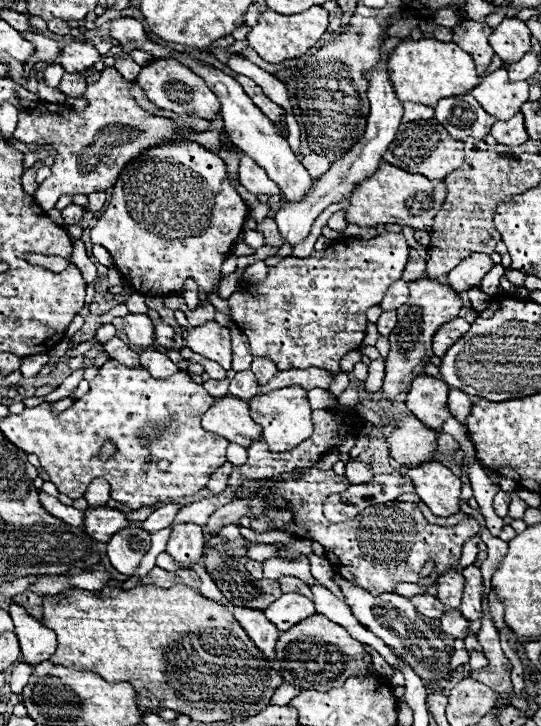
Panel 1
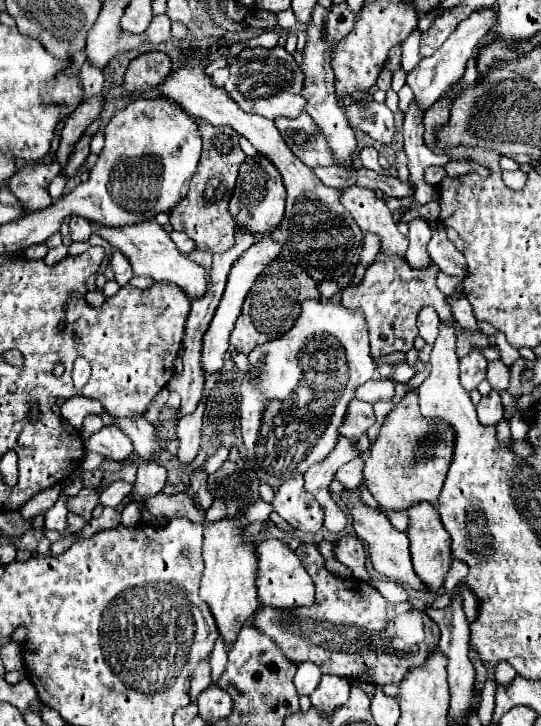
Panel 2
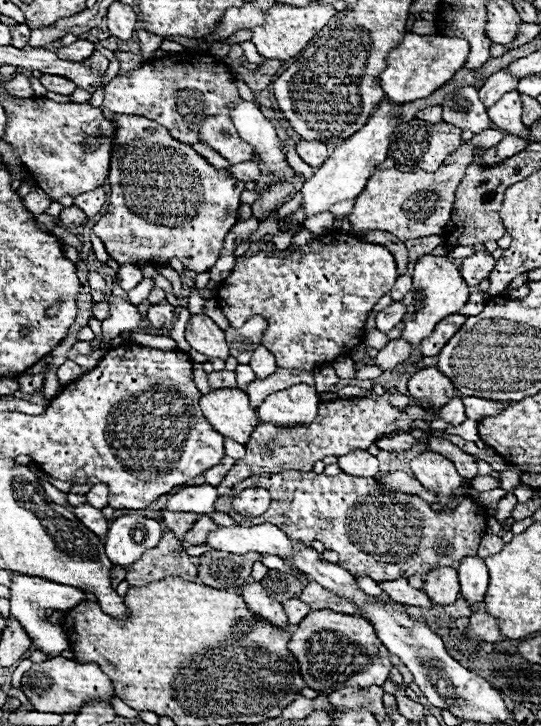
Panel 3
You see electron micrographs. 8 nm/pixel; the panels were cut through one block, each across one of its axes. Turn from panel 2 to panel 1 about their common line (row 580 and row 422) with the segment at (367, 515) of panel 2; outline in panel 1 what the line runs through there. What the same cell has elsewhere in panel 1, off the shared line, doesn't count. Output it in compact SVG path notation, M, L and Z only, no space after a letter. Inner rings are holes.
M414 416L396 418L386 434L390 456L400 464L418 466L422 462L434 460L438 432L420 424Z

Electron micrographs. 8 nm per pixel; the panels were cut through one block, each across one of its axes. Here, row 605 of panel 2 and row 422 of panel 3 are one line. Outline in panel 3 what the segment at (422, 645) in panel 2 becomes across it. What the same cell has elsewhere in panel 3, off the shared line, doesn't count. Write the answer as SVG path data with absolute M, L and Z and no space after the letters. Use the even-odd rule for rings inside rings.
M386 390L386 394L376 398L348 398L348 400L332 400L322 402L318 406L318 416L310 424L310 428L276 428L274 424L258 424L252 432L250 442L246 444L246 456L242 460L236 460L232 470L226 474L224 482L216 486L218 494L224 496L230 492L232 484L238 484L240 480L264 472L284 472L284 470L300 470L310 472L316 460L322 460L326 456L344 456L356 448L366 450L370 444L374 444L378 438L404 430L410 430L410 418L388 404L388 396L394 394L394 390Z

